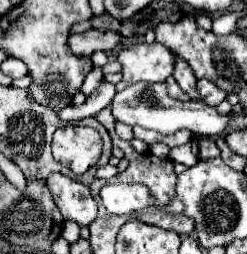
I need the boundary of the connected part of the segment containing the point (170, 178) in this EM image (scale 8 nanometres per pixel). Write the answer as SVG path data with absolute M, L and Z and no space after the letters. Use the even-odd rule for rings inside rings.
M113 134L111 136L114 147L125 152L125 158L129 160L129 166L125 172L117 174L115 182L141 182L147 188L151 188L151 194L157 198L159 206L167 204L175 194L175 180L177 174L173 170L171 160L163 160L153 156L151 152L135 152L130 142L122 140Z

